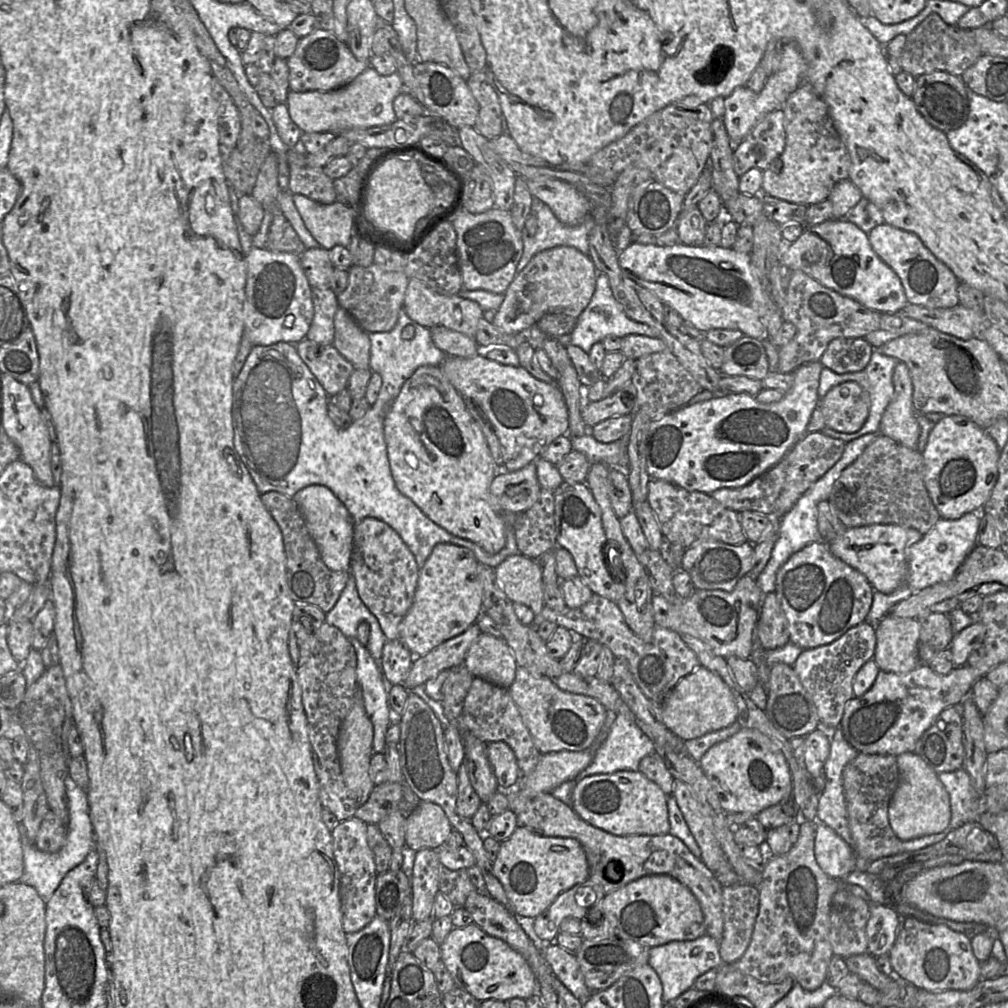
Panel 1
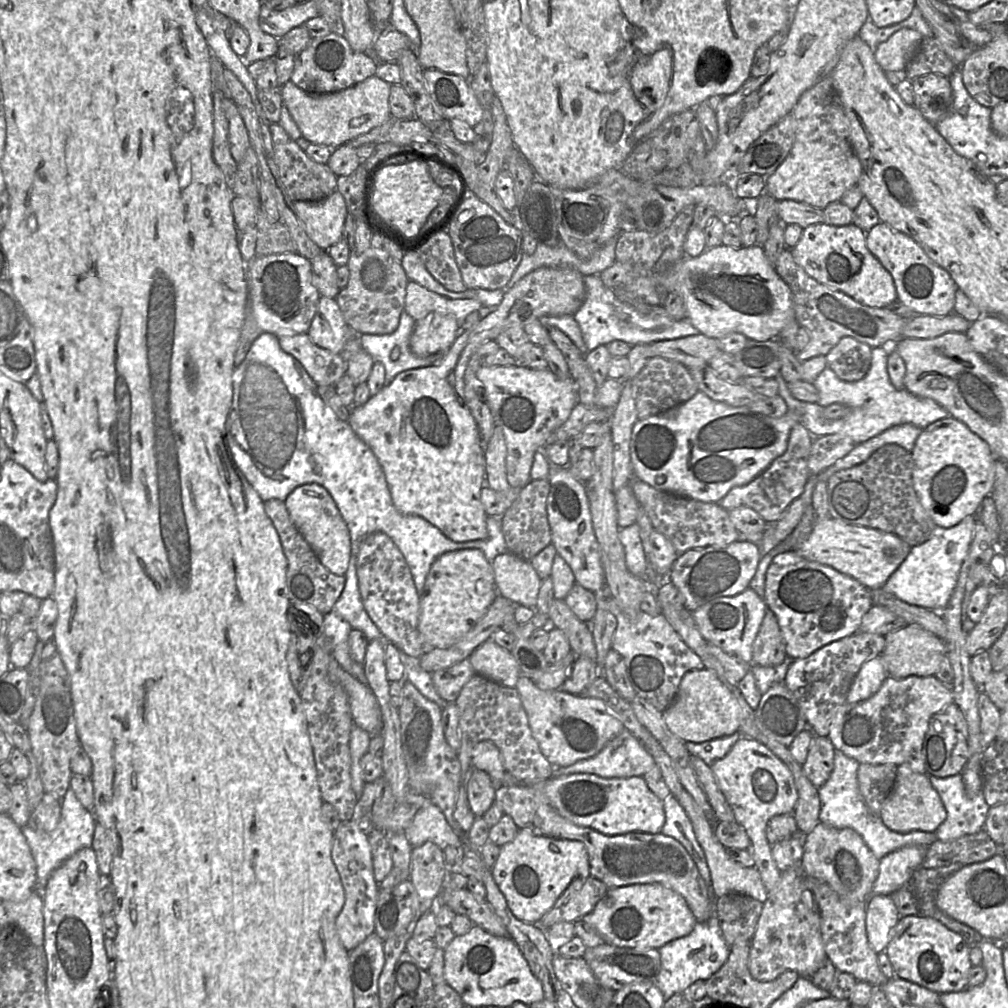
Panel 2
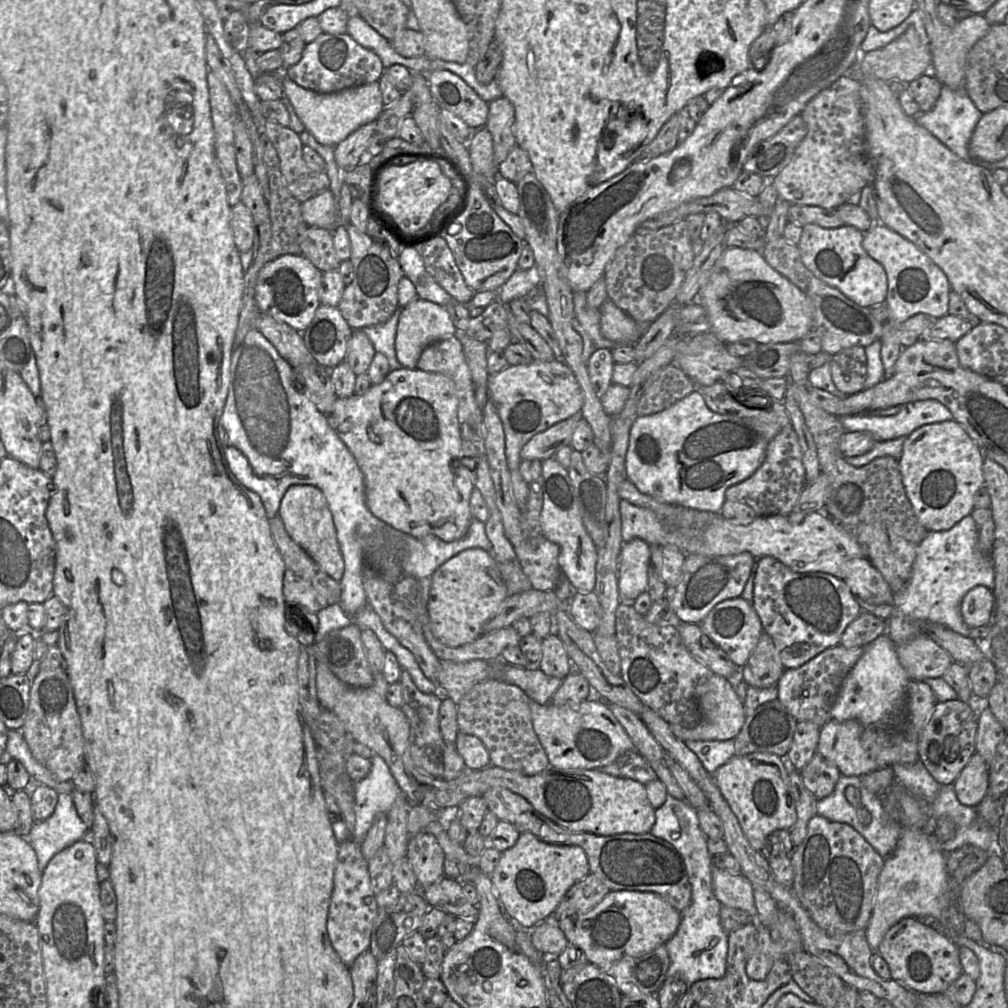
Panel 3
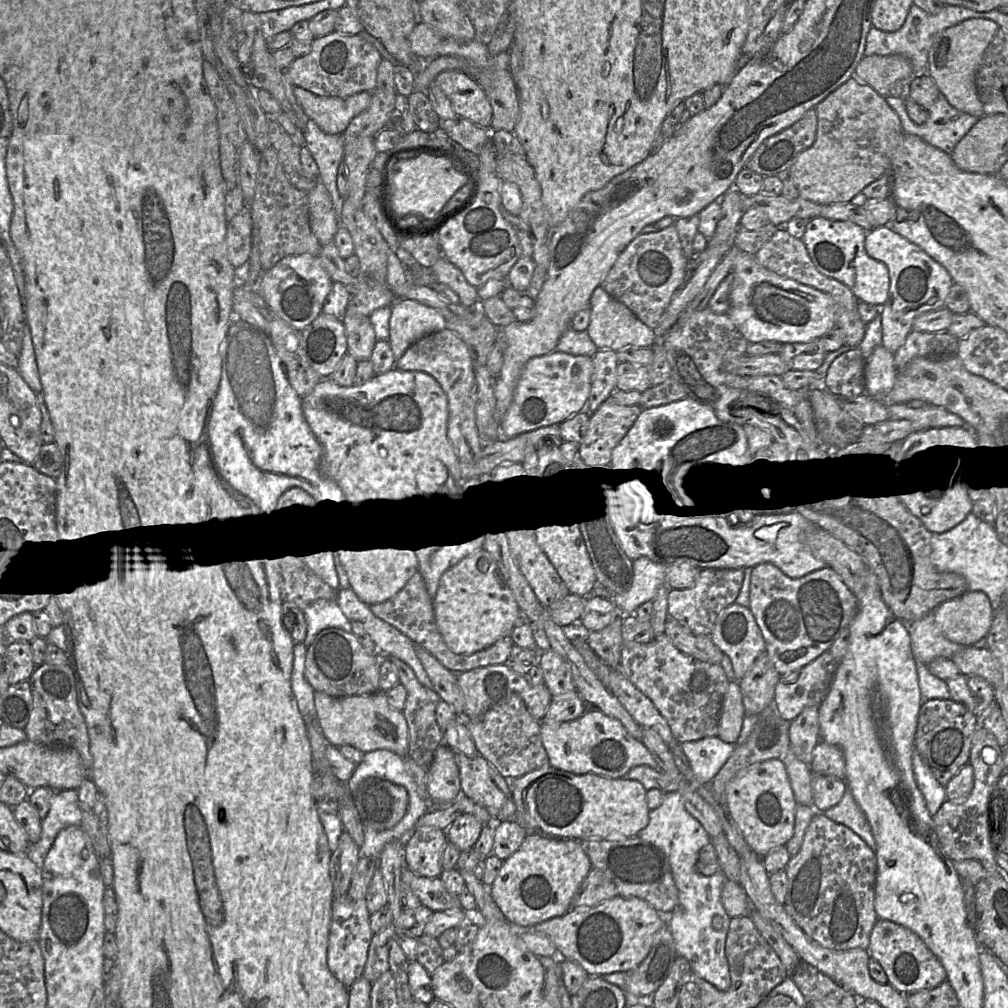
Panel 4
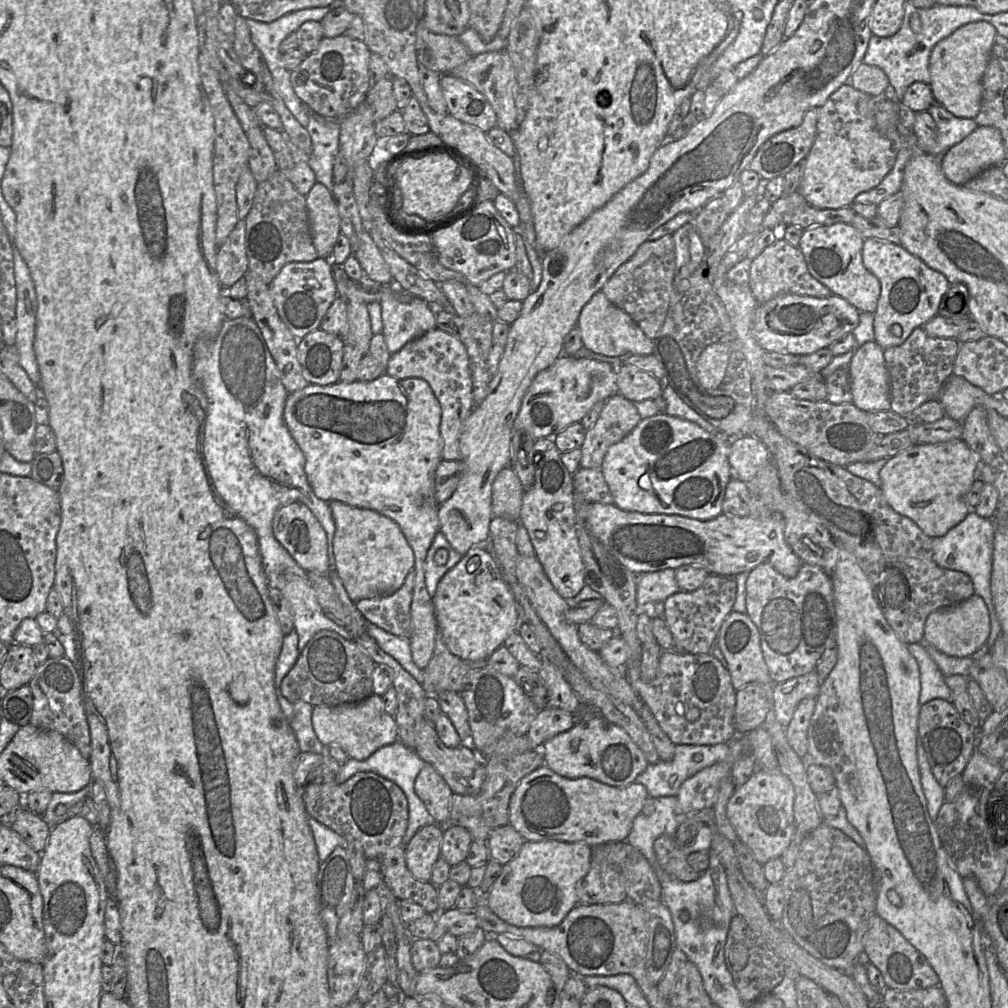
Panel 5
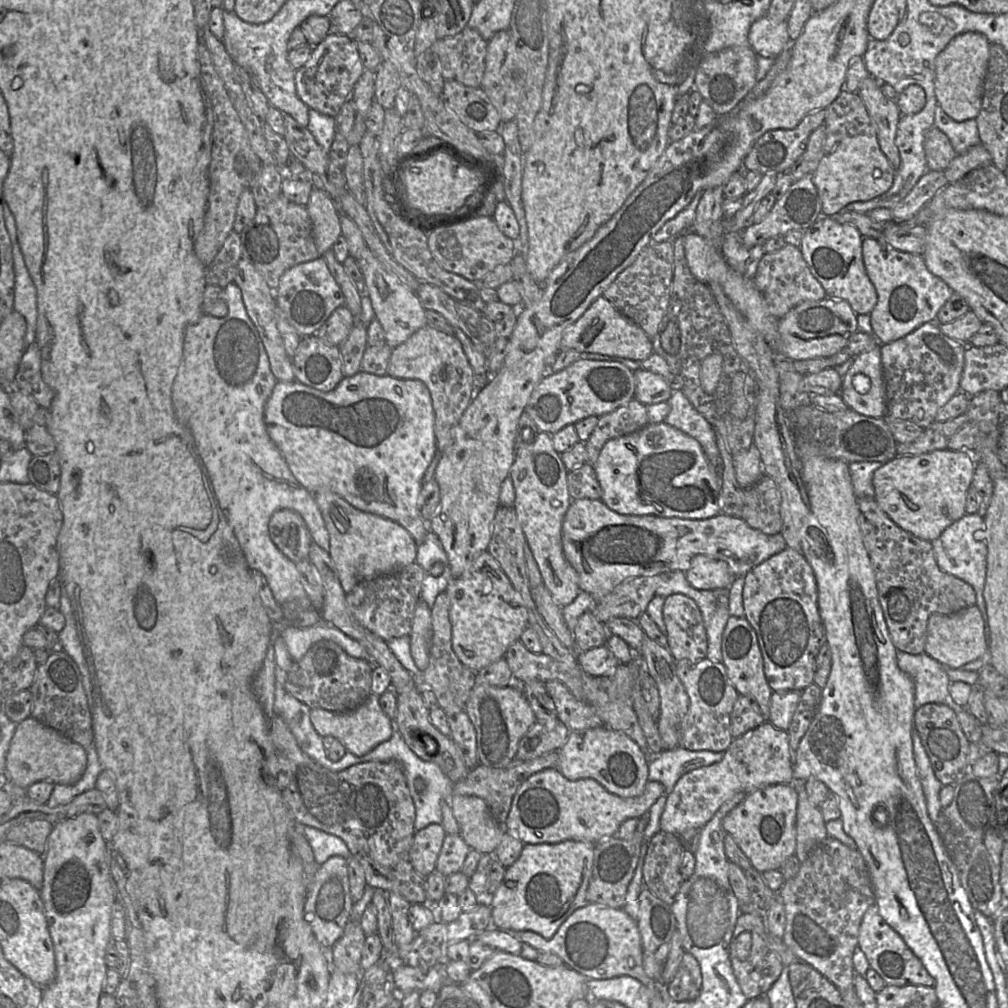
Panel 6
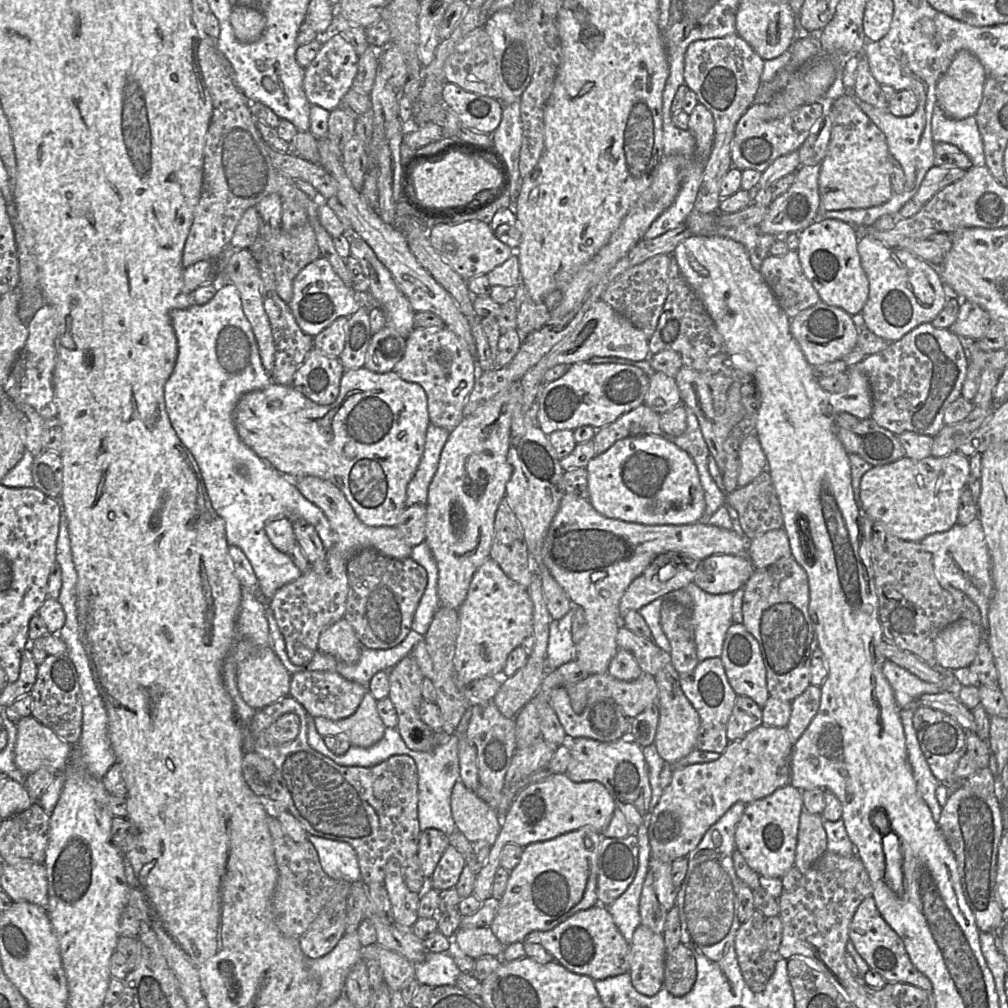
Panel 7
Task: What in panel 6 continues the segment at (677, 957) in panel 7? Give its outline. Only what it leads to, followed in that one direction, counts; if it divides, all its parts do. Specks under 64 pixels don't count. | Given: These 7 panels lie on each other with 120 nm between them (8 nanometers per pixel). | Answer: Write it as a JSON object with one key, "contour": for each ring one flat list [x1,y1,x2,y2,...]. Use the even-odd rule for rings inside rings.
{"contour":[[685,952,673,979,664,986,664,992,676,1002,691,1001,698,997,701,985,700,966,690,953]]}

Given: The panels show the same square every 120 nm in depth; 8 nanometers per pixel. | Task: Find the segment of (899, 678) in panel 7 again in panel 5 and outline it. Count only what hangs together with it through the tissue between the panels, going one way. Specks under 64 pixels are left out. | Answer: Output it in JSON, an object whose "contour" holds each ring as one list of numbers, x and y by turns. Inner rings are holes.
{"contour":[[913,643,907,646,919,667,920,706,933,699,951,701,952,691,944,681,945,676,930,657,923,643]]}

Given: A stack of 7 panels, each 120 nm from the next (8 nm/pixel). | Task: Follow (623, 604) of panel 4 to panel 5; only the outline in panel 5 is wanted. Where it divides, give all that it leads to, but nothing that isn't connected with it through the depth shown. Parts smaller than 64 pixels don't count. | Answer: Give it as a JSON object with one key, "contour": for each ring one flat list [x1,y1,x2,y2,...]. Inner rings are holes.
{"contour":[[665,569,637,575,636,600,638,607,648,612,652,607,652,614,664,617,664,601,671,595,680,592,675,579,676,569]]}

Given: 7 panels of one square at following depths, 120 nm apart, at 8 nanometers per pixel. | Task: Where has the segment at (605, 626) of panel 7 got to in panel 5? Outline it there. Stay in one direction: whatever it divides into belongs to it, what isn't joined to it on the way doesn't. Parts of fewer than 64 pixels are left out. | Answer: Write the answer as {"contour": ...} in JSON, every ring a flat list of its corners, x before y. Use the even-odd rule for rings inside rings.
{"contour":[[587,503,586,524,591,534,627,569,640,575,665,569,677,569,691,565,705,569,709,574,734,577,739,573,750,572,762,563,770,564,787,578,795,577,803,562,792,551,785,540,785,523,776,514,770,518,735,517,721,513,711,520,698,520,681,515,643,514,625,511,614,504]]}

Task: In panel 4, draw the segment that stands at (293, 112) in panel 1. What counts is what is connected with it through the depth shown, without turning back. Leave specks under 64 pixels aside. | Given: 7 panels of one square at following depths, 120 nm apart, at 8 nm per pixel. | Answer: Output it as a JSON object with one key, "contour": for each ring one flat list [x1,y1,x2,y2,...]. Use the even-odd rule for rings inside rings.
{"contour":[[294,86,294,96,306,114,325,133,343,134,350,121,370,104,372,92,340,97,317,96,301,87]]}

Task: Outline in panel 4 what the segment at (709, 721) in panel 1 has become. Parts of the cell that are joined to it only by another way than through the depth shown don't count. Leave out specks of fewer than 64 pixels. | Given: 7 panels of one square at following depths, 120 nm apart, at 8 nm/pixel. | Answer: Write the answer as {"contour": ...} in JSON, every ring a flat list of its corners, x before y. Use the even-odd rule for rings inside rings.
{"contour":[[729,681,722,700,717,737,725,743,736,744,744,718,738,681]]}

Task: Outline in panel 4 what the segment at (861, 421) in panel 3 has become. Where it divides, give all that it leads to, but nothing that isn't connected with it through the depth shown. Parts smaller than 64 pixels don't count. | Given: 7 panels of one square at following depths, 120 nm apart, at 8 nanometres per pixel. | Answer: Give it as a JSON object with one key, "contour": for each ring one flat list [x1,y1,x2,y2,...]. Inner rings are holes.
{"contour":[[905,403,893,404,887,407,887,411,891,420,909,420,915,431,961,429,964,427,960,416,931,404,919,408,908,407]]}

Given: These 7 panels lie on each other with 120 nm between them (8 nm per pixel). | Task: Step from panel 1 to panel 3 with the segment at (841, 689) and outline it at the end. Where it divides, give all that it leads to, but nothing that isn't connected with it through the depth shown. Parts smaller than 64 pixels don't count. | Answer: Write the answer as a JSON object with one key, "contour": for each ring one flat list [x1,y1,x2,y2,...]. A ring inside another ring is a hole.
{"contour":[[838,644,828,648,795,669,785,669,776,682,777,700,797,722,809,721,818,727,830,721,830,711,842,683,863,654,864,647,845,648]]}

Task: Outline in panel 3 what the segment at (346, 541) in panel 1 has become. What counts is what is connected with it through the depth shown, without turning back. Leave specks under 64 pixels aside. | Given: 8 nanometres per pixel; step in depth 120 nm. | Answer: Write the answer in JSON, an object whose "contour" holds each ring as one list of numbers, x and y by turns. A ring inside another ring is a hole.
{"contour":[[291,485,281,500,278,515,291,539,303,548,327,575,338,582,341,581,344,575,344,559,332,513,323,492,313,485]]}

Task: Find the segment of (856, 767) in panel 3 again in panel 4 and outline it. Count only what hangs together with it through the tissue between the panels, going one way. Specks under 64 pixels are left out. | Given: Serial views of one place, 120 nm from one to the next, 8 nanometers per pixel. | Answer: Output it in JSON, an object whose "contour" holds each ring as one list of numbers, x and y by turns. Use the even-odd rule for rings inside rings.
{"contour":[[819,740,812,751,809,768,815,774,844,779,845,760,843,753,838,747]]}

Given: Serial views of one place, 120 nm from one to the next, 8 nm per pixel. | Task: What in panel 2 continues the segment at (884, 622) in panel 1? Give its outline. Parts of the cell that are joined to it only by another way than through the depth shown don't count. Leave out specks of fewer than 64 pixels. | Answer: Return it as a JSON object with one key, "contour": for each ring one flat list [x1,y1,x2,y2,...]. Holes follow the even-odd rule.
{"contour":[[908,624,884,636,885,647,880,658,888,675,902,679,911,675,935,676,942,659,947,655,944,641,917,624]]}

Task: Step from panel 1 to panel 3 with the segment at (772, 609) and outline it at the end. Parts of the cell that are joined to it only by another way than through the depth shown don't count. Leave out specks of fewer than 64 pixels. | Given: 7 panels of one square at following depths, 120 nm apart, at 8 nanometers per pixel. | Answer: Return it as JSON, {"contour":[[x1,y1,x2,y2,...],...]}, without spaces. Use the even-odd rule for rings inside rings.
{"contour":[[763,631,742,668,745,683,755,688,770,687,776,684,784,670,772,638]]}

